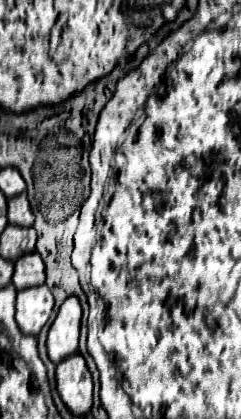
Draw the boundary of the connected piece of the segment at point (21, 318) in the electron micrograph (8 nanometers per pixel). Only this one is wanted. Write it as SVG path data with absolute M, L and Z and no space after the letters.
M44 284L18 290L16 322L22 330L22 334L38 336L38 332L50 318L52 306L54 306L54 296L52 296L50 288L46 288Z

